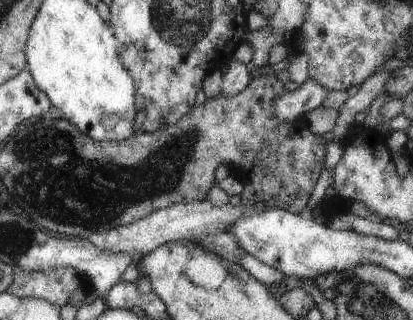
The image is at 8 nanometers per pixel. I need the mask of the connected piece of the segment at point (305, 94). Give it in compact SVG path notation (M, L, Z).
M307 78L294 92L286 90L273 101L273 115L280 122L302 119L305 112L321 106L328 91L316 81Z

